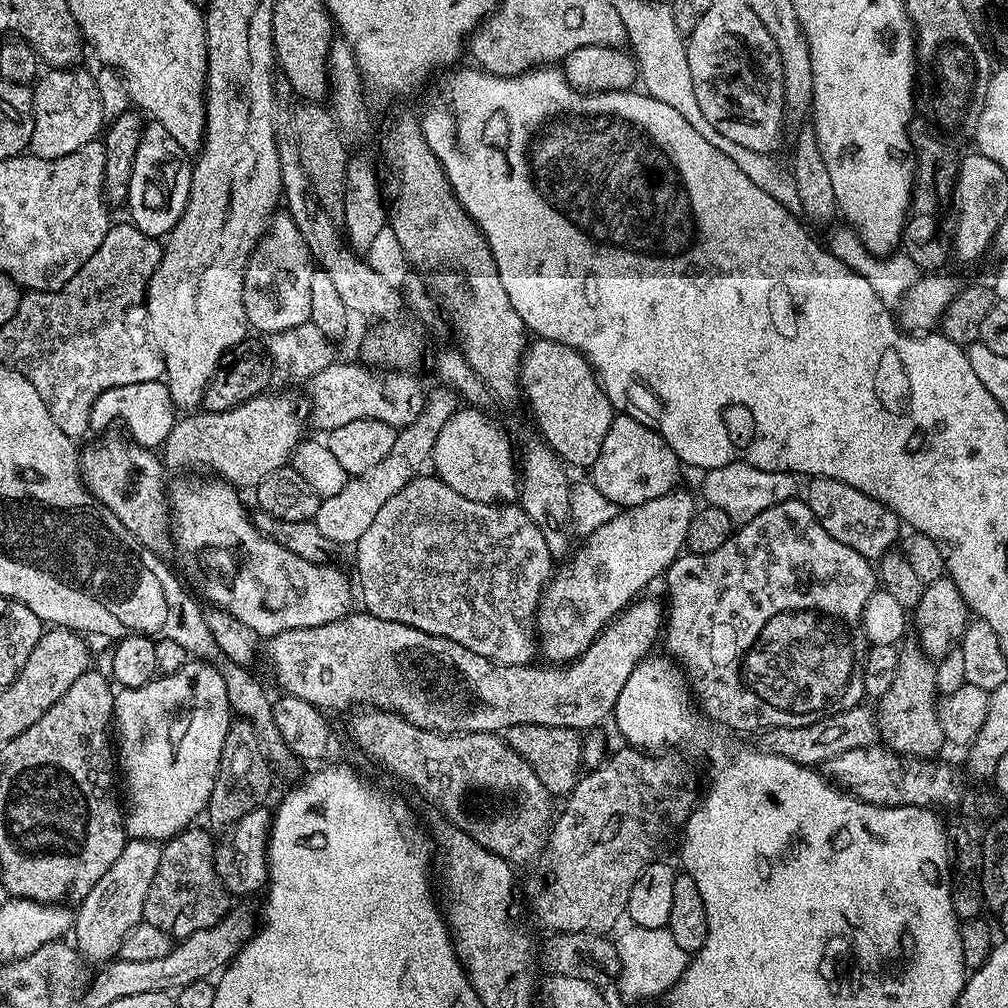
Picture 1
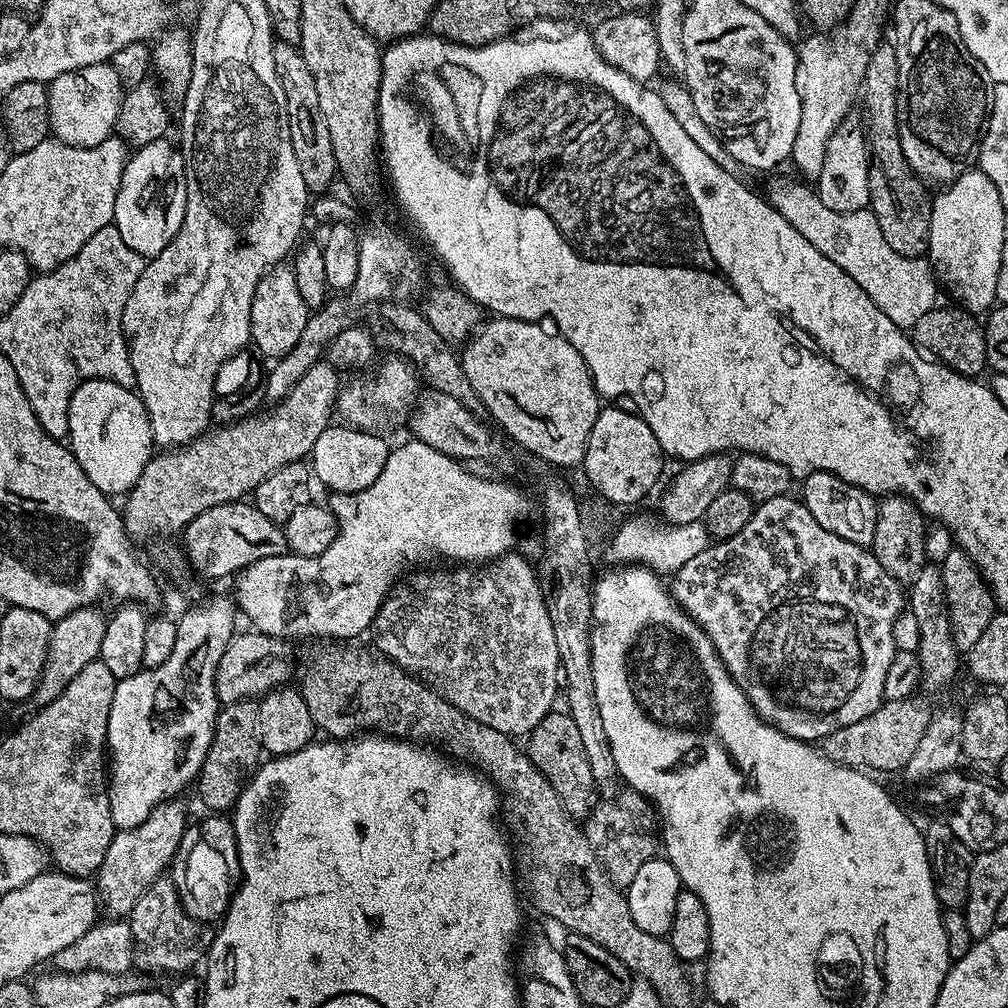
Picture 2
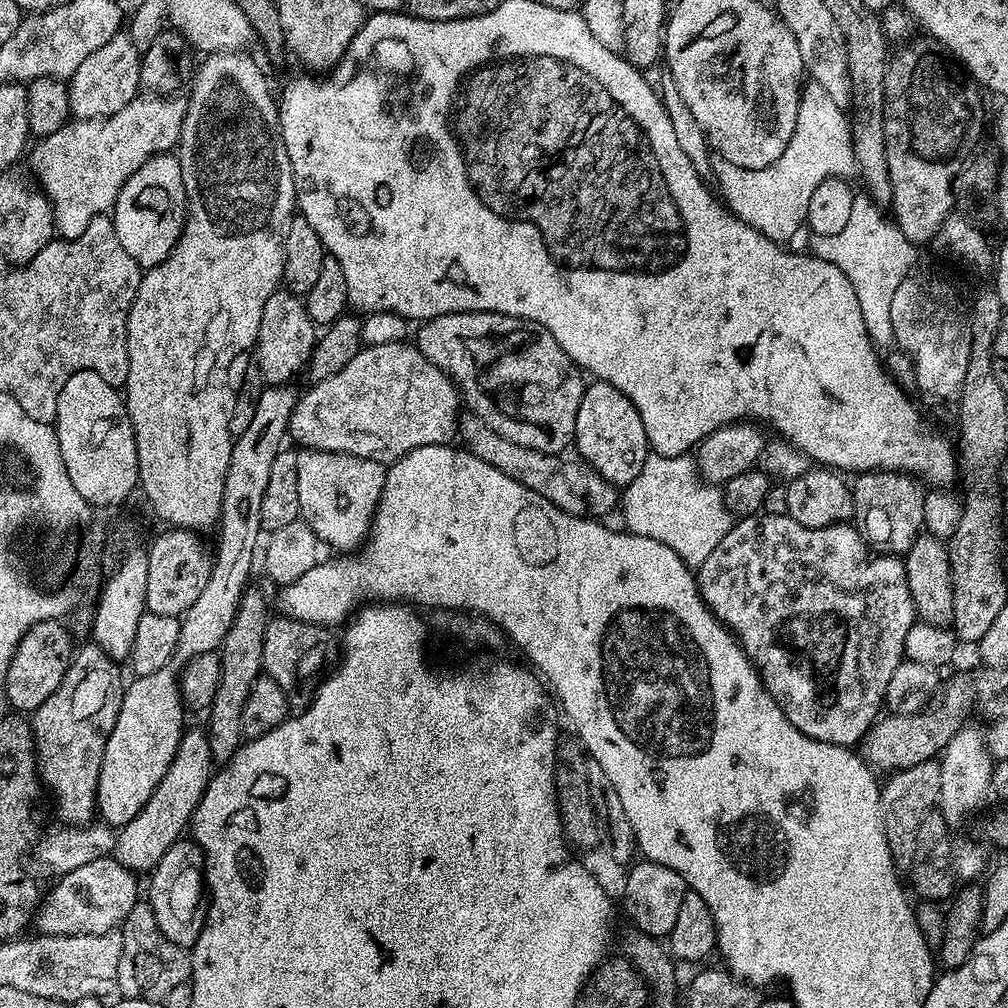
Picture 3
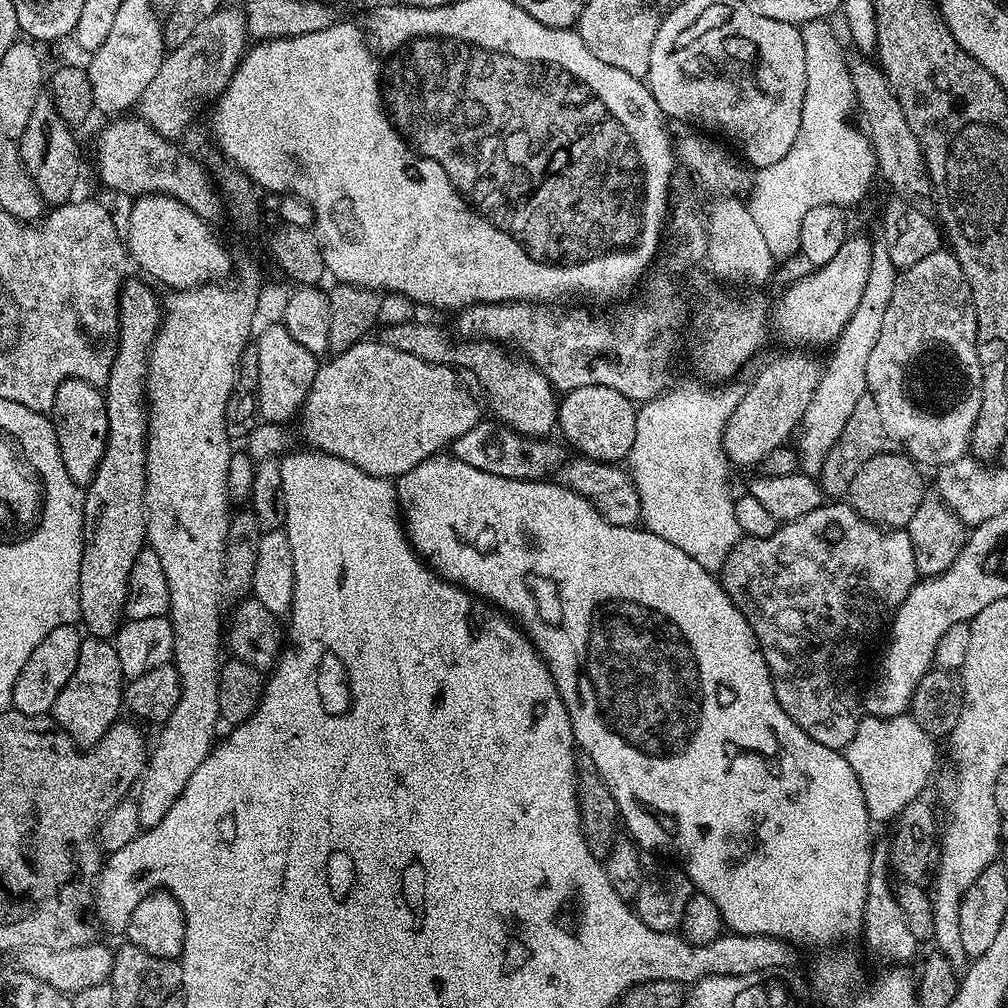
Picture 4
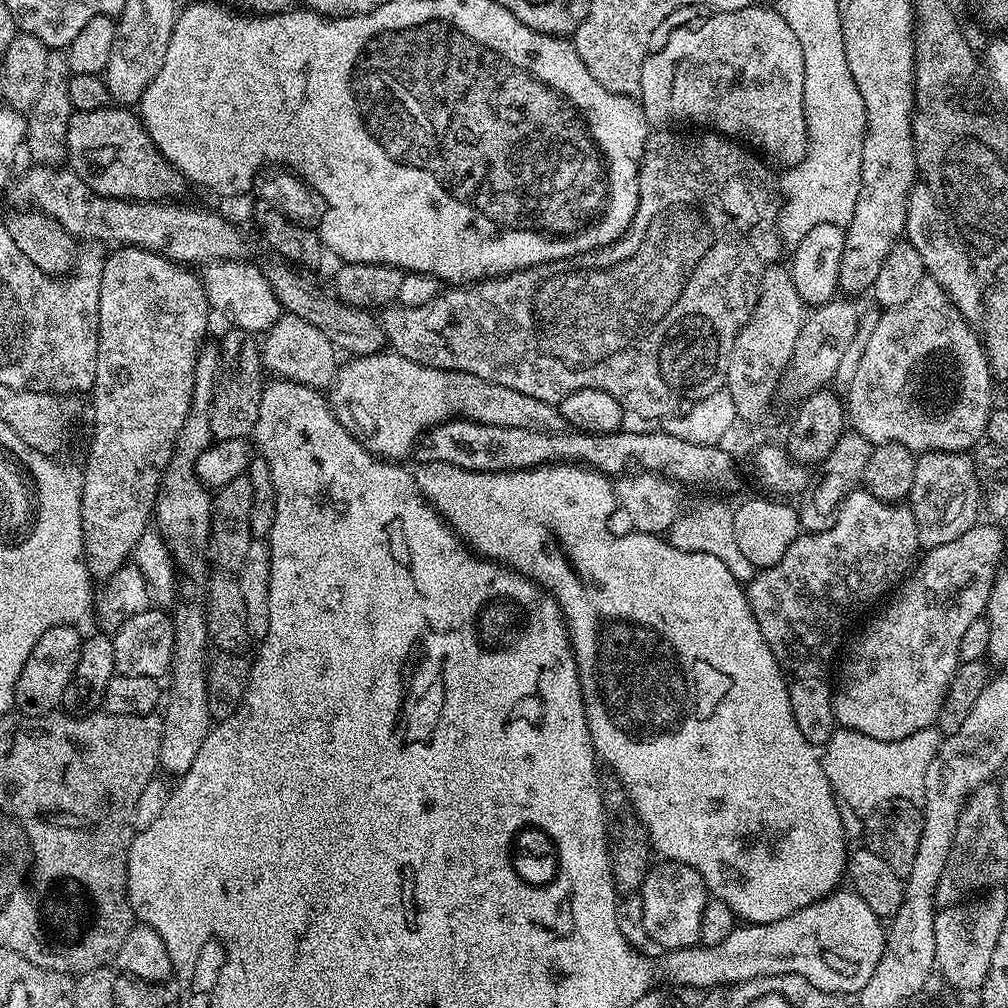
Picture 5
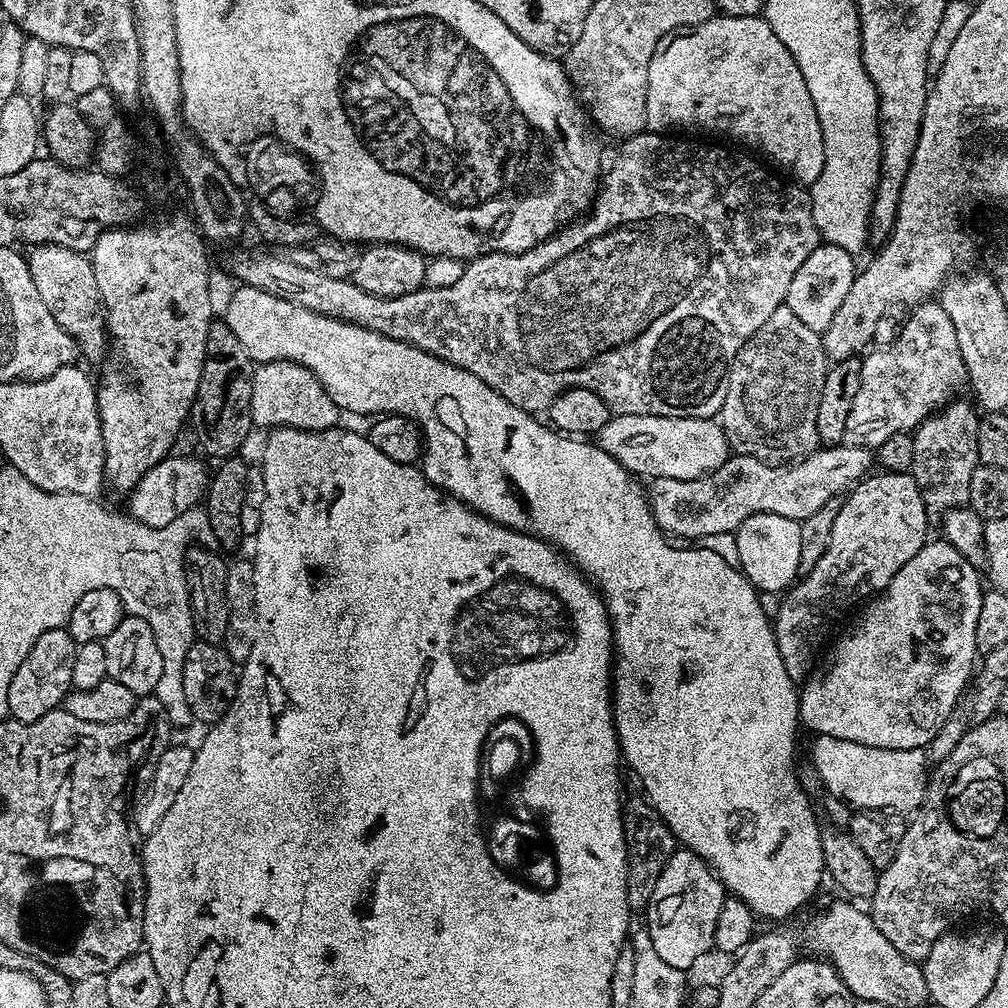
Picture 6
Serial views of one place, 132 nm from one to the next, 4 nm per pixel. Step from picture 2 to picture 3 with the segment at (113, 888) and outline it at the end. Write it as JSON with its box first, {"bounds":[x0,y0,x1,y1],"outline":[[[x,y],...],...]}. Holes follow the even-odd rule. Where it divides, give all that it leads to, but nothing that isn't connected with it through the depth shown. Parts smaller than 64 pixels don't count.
{"bounds":[114,731,214,873],"outline":[[[185,731],[174,754],[174,762],[170,762],[170,770],[162,774],[162,782],[158,782],[154,794],[150,794],[150,802],[146,802],[146,806],[142,806],[142,810],[138,810],[138,814],[134,814],[134,818],[116,832],[114,859],[134,873],[151,873],[158,866],[162,854],[181,839],[179,836],[183,832],[185,835],[192,823],[192,811],[208,789],[208,781],[213,775],[214,761],[207,731]]]}

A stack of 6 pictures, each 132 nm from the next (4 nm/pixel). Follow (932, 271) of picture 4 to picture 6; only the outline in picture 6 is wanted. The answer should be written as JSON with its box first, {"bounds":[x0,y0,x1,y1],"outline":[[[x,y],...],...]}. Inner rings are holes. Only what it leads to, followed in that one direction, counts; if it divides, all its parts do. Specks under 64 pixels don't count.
{"bounds":[844,302,968,450],"outline":[[[921,302],[909,312],[912,313],[909,314],[908,321],[899,325],[894,340],[889,344],[873,347],[860,361],[861,382],[846,414],[844,431],[844,440],[853,448],[876,450],[892,434],[911,433],[927,416],[940,411],[949,403],[959,393],[956,391],[960,387],[965,387],[968,371],[958,350],[958,334],[954,334],[954,322],[950,322],[950,314],[946,314],[946,310],[942,310],[938,302]]]}

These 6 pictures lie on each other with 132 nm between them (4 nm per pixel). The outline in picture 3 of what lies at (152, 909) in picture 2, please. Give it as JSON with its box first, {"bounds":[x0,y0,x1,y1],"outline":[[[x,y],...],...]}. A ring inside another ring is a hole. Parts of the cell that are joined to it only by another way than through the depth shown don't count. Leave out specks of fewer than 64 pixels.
{"bounds":[116,902,192,1002],"outline":[[[138,902],[134,905],[118,931],[122,938],[122,958],[118,961],[116,988],[123,999],[160,1002],[166,994],[170,994],[170,990],[174,990],[174,986],[189,983],[192,975],[189,949],[183,943],[170,942],[170,938],[158,930],[158,922],[154,922],[149,904]]]}

